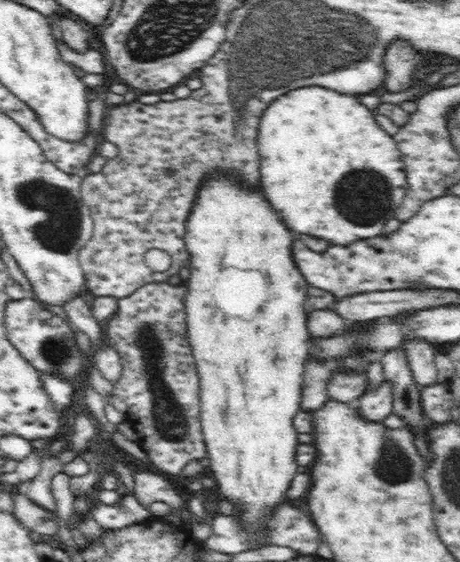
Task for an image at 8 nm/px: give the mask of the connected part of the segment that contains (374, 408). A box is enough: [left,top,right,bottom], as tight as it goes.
[350,378,393,420]

